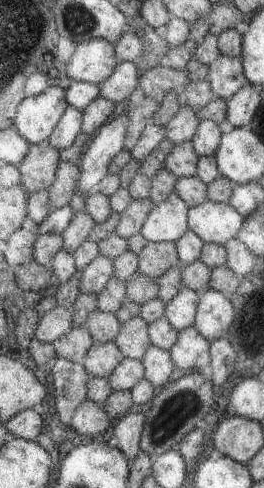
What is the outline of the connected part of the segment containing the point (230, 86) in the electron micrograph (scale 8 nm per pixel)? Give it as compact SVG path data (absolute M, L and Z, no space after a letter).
M219 54L208 63L207 80L214 98L229 99L246 84L242 74L241 58Z

